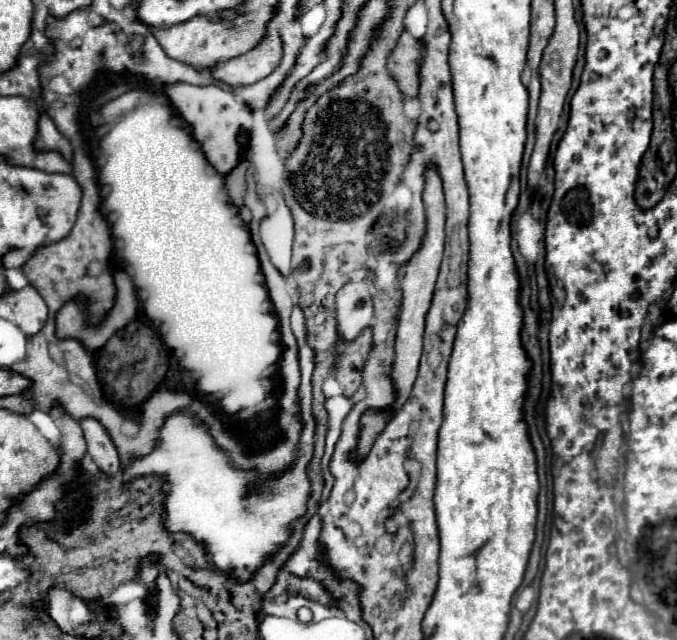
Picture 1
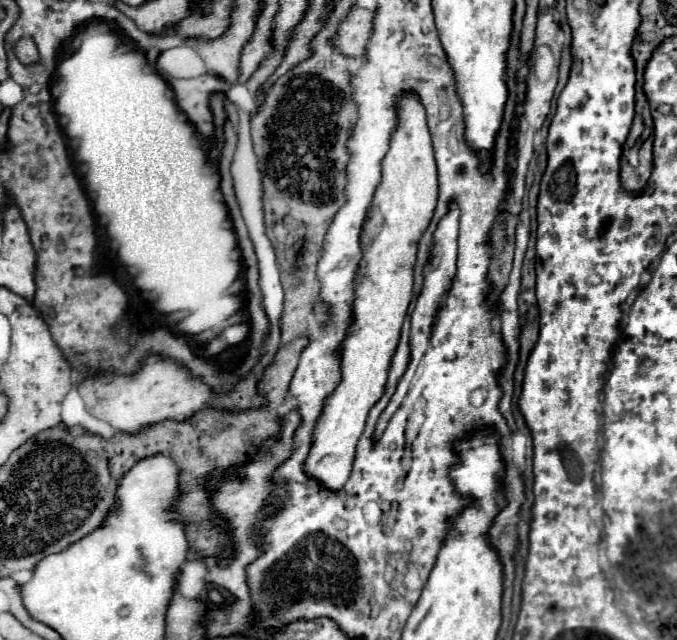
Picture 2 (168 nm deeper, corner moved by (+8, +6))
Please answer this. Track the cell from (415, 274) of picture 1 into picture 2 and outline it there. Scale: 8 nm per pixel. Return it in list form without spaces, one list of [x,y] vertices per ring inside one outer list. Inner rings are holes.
[[[405,92],[397,98],[397,128],[389,140],[389,152],[381,162],[381,184],[373,194],[373,204],[361,226],[359,244],[363,256],[355,276],[353,324],[339,352],[341,382],[335,392],[325,398],[323,412],[313,430],[315,440],[303,464],[307,478],[319,482],[325,490],[337,492],[347,482],[367,412],[383,394],[387,370],[411,302],[417,242],[431,222],[435,204],[437,168],[425,108],[413,92]]]

